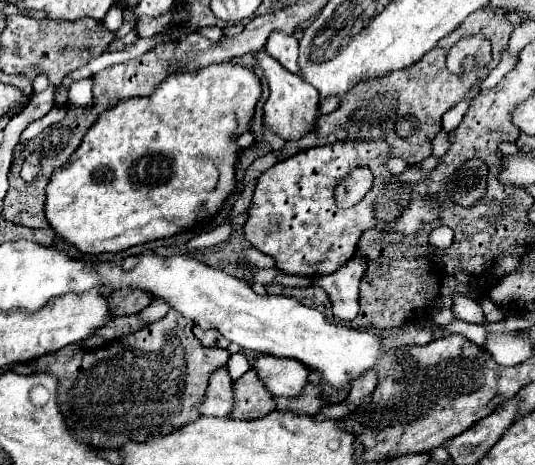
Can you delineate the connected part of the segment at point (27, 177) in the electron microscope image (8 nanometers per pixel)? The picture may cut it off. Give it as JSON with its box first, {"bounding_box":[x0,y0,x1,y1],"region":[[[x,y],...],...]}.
{"bounding_box":[22,153,40,181],"region":[[[36,153],[34,155],[28,155],[26,159],[24,159],[24,165],[22,165],[22,179],[24,181],[34,181],[34,177],[40,173],[40,159],[36,157]]]}

